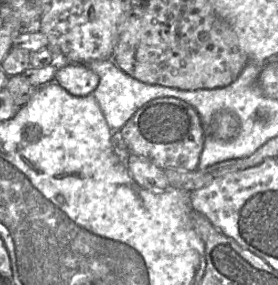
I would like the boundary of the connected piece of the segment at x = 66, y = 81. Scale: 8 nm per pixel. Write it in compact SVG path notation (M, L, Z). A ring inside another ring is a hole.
M68 63L59 64L53 81L73 96L88 96L97 88L99 77L87 65Z

